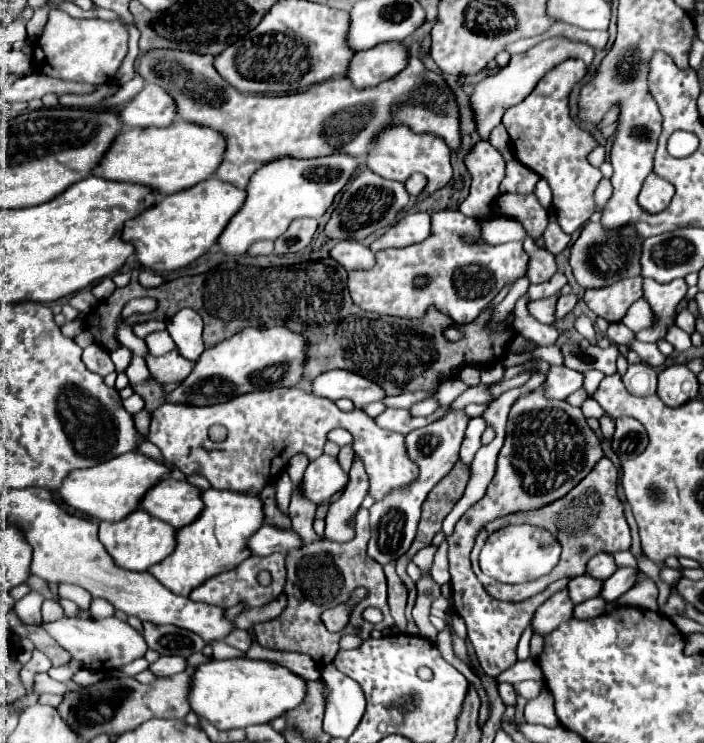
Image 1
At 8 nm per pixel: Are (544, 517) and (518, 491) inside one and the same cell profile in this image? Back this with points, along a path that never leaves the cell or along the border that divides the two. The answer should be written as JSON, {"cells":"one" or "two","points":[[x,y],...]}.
{"cells":"two","points":[[492,521],[495,518],[507,516],[507,514],[512,514],[513,512],[542,508],[547,504],[552,504],[555,500],[560,500],[572,489]]}

